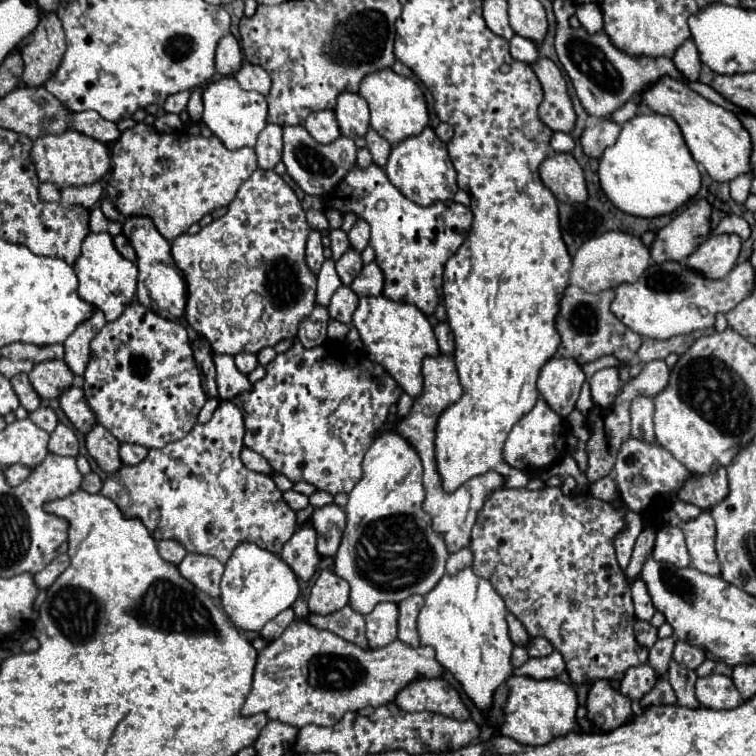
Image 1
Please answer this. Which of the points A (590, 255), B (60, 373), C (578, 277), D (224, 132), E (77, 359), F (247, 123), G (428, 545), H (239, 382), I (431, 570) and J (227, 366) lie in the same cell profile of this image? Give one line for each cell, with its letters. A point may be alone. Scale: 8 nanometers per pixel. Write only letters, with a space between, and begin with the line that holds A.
A C
B
D F
E
G I
H J

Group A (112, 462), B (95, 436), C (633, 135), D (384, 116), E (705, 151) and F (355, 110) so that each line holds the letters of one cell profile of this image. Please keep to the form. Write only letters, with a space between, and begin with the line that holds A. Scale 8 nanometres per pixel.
A B
C
D
E
F

